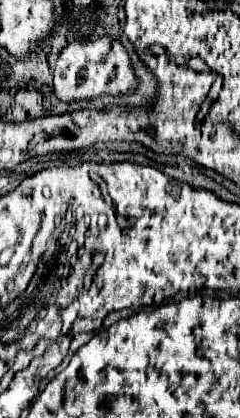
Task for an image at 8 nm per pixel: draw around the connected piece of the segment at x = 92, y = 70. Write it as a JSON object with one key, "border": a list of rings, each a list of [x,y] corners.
{"border":[[[110,36],[68,44],[62,50],[54,70],[54,92],[64,102],[82,98],[90,100],[102,94],[124,94],[128,90],[134,90],[134,86],[136,86],[136,76],[130,68],[130,58],[120,46],[120,42],[116,42]]]}

